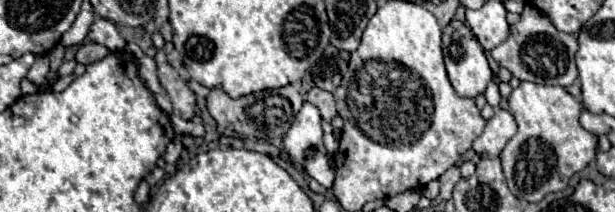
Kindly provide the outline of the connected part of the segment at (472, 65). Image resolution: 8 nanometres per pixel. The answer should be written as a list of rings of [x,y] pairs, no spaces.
[[[452,20],[442,34],[442,50],[444,50],[444,62],[446,62],[446,70],[448,70],[448,78],[454,86],[454,90],[458,92],[458,96],[464,98],[476,98],[480,94],[484,94],[486,86],[492,80],[492,70],[488,66],[488,60],[484,56],[482,46],[478,44],[478,40],[474,38],[472,30],[464,24],[460,24],[458,20]]]

